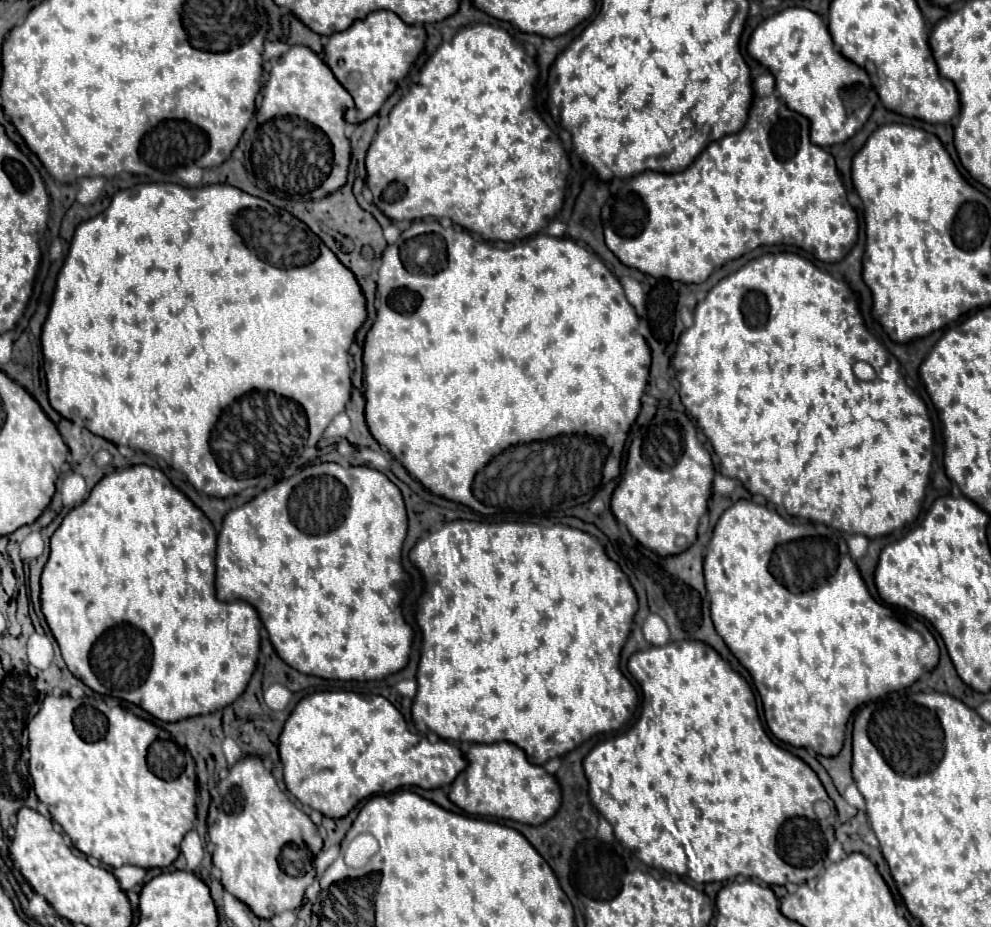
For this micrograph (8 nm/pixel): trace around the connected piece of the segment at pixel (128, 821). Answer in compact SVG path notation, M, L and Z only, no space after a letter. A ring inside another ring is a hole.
M63 694L63 696L47 696L45 698L45 702L43 702L43 706L41 706L41 710L39 710L39 714L29 722L29 752L31 752L31 760L29 760L29 772L31 772L31 778L33 778L33 788L35 788L35 794L39 796L39 800L49 808L49 812L51 812L51 816L53 816L53 820L55 822L59 822L61 826L63 826L63 832L71 838L71 842L75 844L75 848L79 848L85 856L89 856L89 858L95 858L95 860L99 860L99 862L103 862L103 864L107 864L107 866L111 866L111 868L121 868L123 864L133 864L133 866L141 866L141 868L165 868L165 866L169 866L177 856L179 856L179 844L181 844L181 840L183 840L183 836L189 832L189 830L193 829L193 822L197 818L197 797L198 797L198 785L197 785L197 776L195 772L195 764L193 758L191 758L191 754L187 752L187 750L183 750L175 740L173 740L173 736L169 734L169 732L165 732L163 728L157 728L153 722L149 722L149 720L145 720L145 718L139 718L139 716L135 716L133 712L129 712L129 710L125 710L121 704L117 704L117 702L109 702L105 696L99 696L99 694L95 694L95 696L85 696L85 698L81 698L81 700L73 700L71 696L67 696L67 694ZM79 708L83 708L85 710L85 714L83 714L83 736L77 732L77 728L75 728L75 716L77 716L77 710ZM179 766L185 766L185 769L181 774L179 774Z

